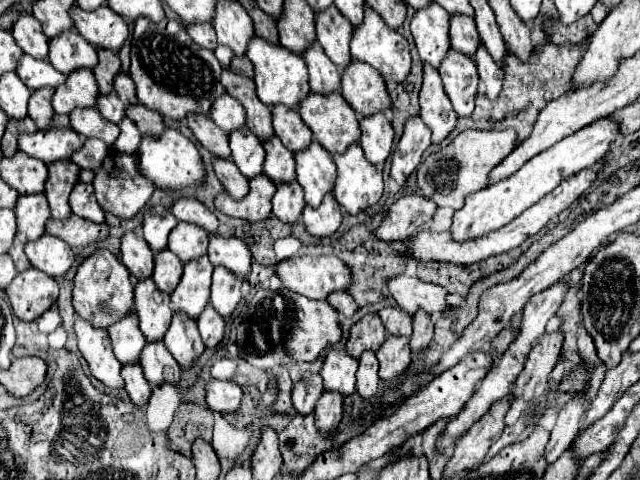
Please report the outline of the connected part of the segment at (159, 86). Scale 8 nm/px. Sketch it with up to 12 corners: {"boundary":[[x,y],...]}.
{"boundary":[[141,17],[131,41],[139,101],[175,121],[225,95],[213,51],[185,25]]}

